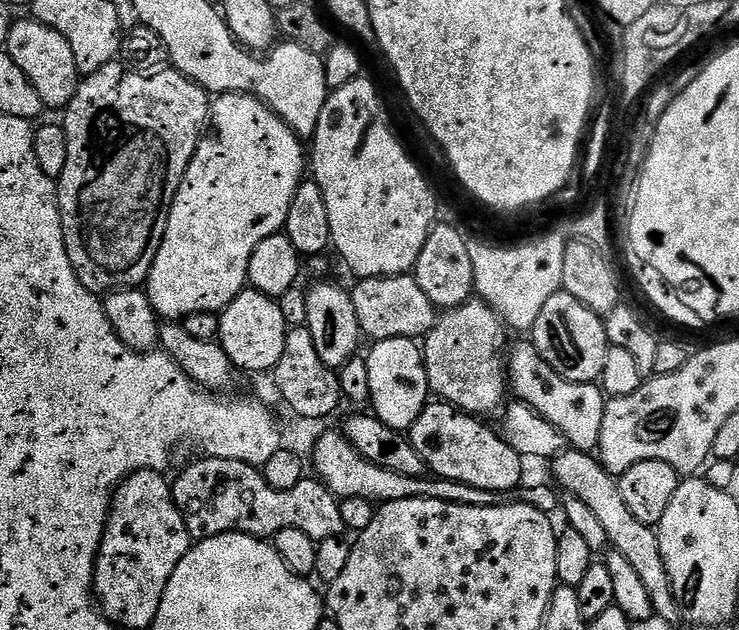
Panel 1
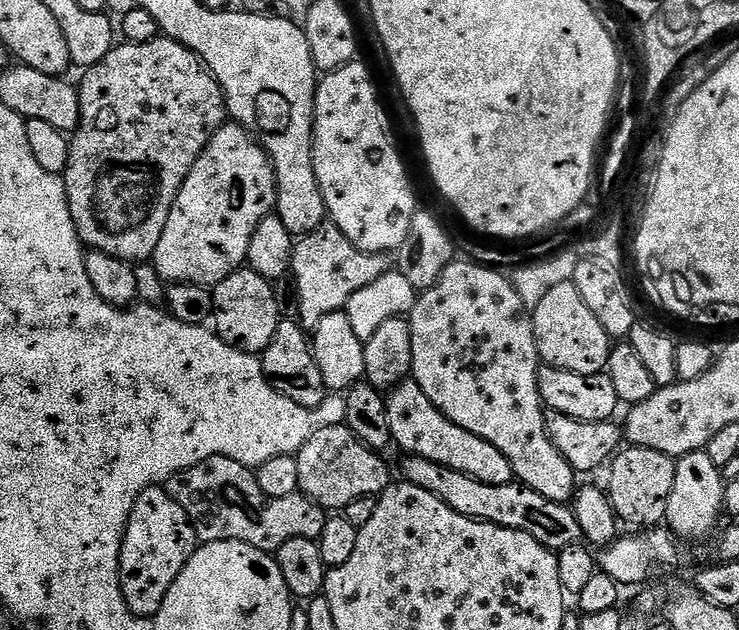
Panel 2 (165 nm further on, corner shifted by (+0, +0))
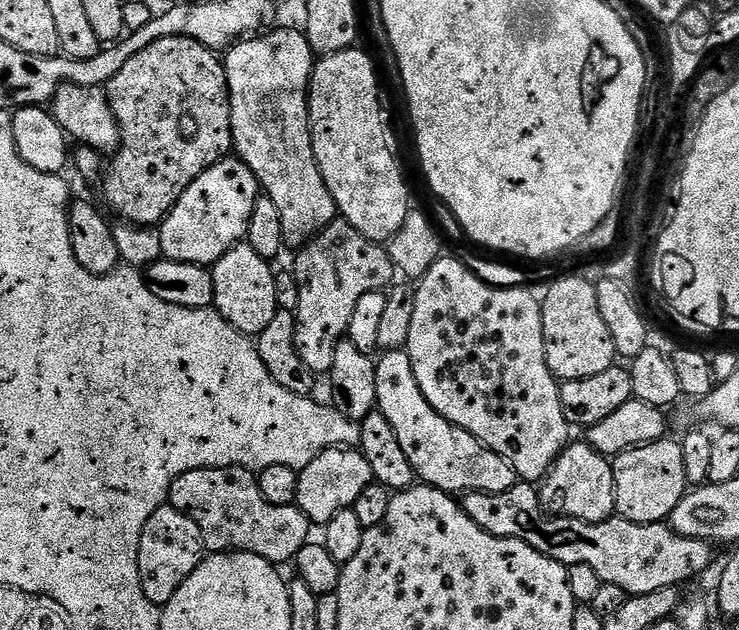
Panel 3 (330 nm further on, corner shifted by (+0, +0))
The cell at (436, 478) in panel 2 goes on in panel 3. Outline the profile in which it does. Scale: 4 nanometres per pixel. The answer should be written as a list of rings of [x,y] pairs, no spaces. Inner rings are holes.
[[[517,482],[505,492],[463,493],[462,507],[482,530],[526,542],[559,564],[590,566],[603,583],[622,586],[629,596],[684,586],[712,564],[713,545],[706,540],[678,536],[667,523],[635,524],[619,518],[582,522],[569,516],[554,516],[544,510],[539,491],[528,482]]]

